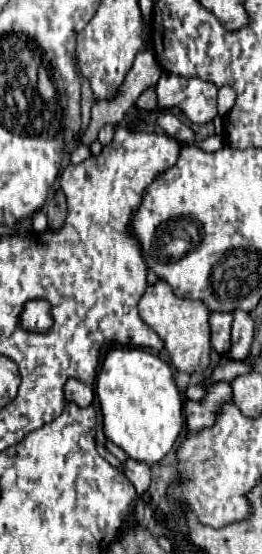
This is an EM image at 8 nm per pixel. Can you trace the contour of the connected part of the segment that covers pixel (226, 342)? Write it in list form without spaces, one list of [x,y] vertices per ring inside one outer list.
[[[213,312],[209,318],[211,324],[211,344],[219,354],[227,354],[231,348],[231,312]]]

